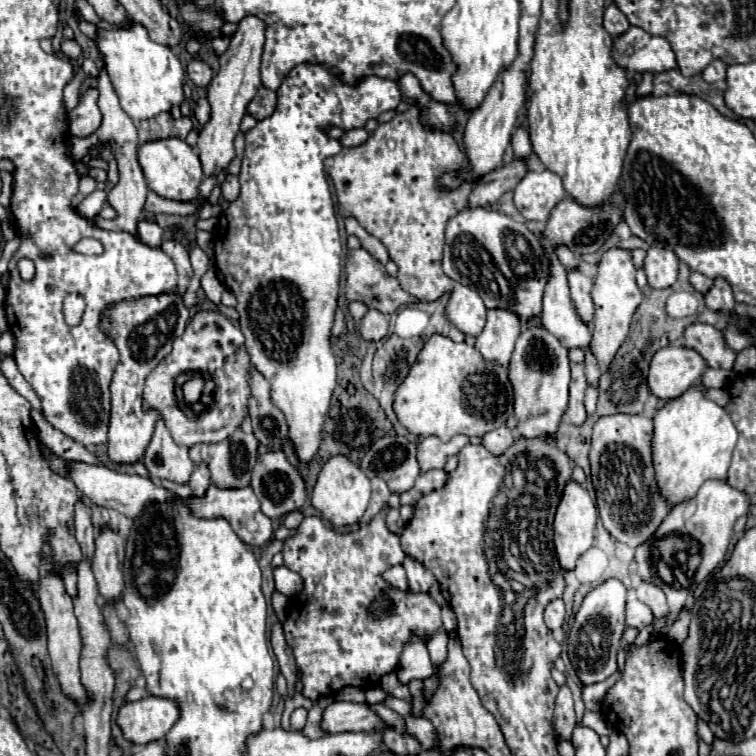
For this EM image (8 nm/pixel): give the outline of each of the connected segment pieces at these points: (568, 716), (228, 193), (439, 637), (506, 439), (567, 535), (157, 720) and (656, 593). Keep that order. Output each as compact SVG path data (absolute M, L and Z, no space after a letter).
M566 685L560 687L556 697L556 709L554 709L554 731L558 739L572 739L572 729L576 727L576 715L574 715L574 703L572 693Z
M228 173L228 175L226 175L226 179L224 179L224 183L222 183L222 197L224 197L226 201L234 201L234 199L238 197L238 193L240 193L238 177Z
M440 627L440 631L436 631L432 639L428 639L428 651L432 663L442 663L446 659L446 643L448 643L448 633L444 631L444 627Z
M504 425L504 427L498 427L496 431L486 433L486 435L482 437L482 441L484 441L484 447L486 447L490 453L502 455L502 453L508 449L508 445L514 441L514 435L512 435L512 429L508 429L508 427Z
M570 481L566 485L566 489L564 489L564 495L560 499L560 505L558 505L558 511L556 511L556 519L554 519L554 547L556 547L556 555L558 555L558 561L560 561L560 567L564 571L572 571L576 561L578 561L578 557L584 555L584 551L588 551L592 547L596 521L598 521L596 503L590 499L586 489L582 489L578 483Z
M146 697L136 703L126 703L118 711L118 725L124 737L136 745L160 741L180 717L180 705L174 699Z
M640 581L640 585L636 587L636 597L652 609L654 617L664 617L664 615L668 613L666 595L664 595L664 591L660 591L660 587L656 587L654 583Z

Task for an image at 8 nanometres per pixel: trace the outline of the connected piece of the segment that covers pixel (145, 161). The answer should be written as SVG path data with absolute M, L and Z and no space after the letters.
M172 137L142 143L138 149L138 161L148 187L158 195L176 201L194 201L198 197L198 185L202 183L202 165L196 151L186 141Z

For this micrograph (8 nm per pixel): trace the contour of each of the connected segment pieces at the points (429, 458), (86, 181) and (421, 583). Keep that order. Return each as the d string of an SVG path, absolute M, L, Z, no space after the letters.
M456 435L454 439L450 439L448 443L436 439L436 437L422 437L418 441L418 463L422 471L428 469L442 469L446 459L450 455L458 455L460 449L468 443L470 439L466 435Z
M89 175L80 178L78 193L72 199L72 207L76 208L78 204L91 194L97 187L97 182Z
M406 557L402 563L406 575L408 575L408 583L410 583L410 591L418 593L418 591L428 591L432 587L432 583L436 583L436 577L432 575L432 571L428 571L420 561L416 561L414 557Z

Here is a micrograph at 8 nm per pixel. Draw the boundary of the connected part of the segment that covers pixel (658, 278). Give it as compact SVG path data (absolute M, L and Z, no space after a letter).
M654 245L646 253L644 271L648 275L648 283L654 289L672 287L678 279L678 257L672 249Z

